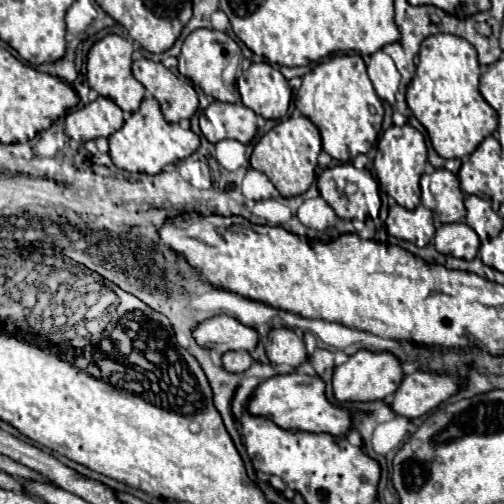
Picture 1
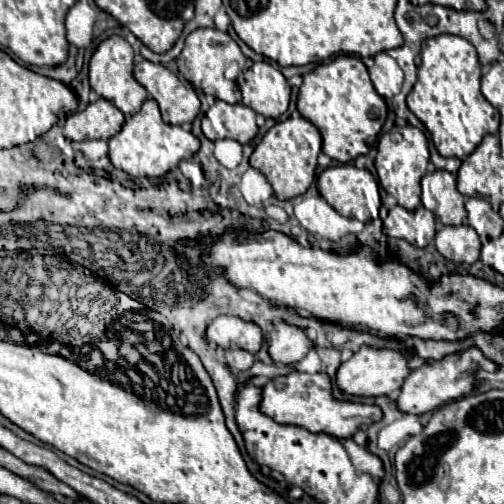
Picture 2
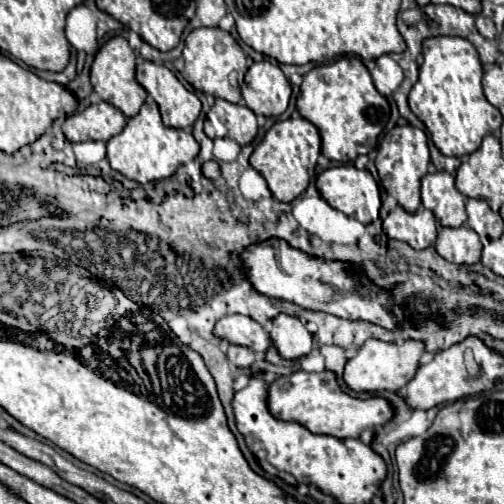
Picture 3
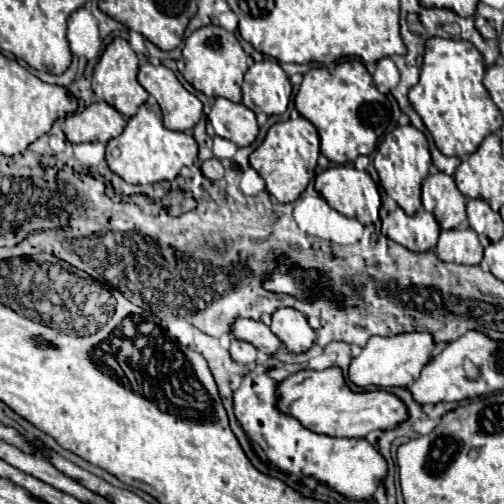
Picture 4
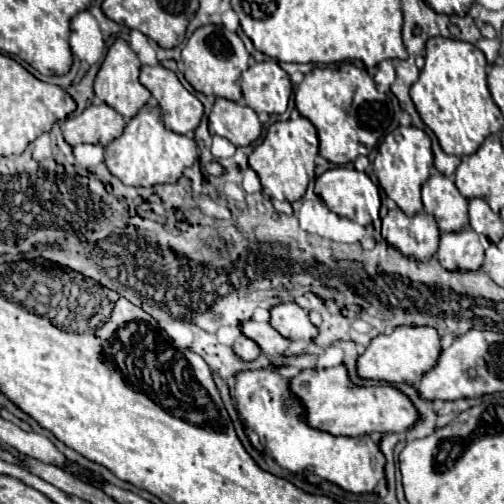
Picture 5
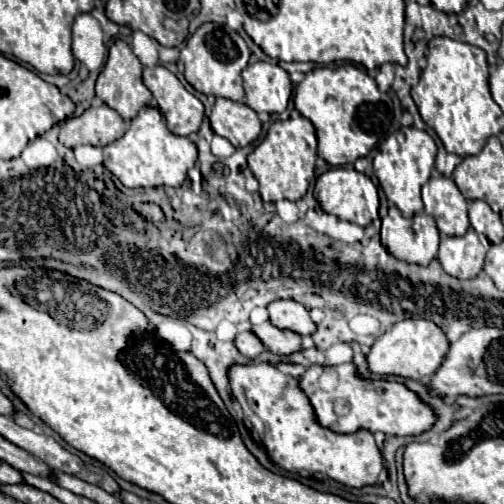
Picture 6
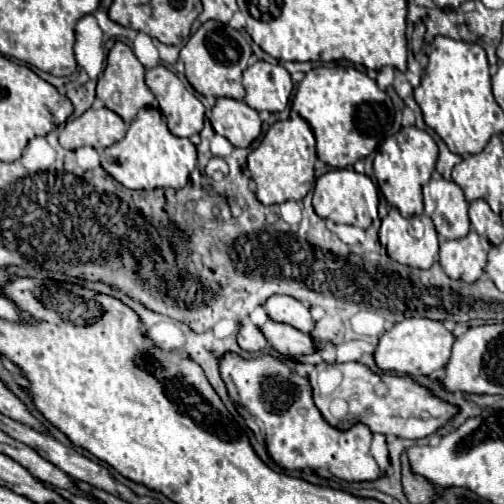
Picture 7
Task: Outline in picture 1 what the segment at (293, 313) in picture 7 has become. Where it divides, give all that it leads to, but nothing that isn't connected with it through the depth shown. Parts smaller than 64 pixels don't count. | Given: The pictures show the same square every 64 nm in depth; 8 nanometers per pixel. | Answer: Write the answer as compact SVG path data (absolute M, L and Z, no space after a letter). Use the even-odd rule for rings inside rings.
M286 326L270 330L266 354L272 364L286 364L290 368L300 366L308 358L304 338Z

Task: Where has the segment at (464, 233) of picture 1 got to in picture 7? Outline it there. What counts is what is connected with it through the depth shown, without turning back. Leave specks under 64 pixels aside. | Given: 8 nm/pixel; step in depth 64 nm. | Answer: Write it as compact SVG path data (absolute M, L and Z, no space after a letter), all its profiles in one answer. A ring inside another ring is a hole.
M470 232L460 240L444 240L440 244L440 264L450 278L468 284L476 282L486 266L486 250L480 244L480 236Z

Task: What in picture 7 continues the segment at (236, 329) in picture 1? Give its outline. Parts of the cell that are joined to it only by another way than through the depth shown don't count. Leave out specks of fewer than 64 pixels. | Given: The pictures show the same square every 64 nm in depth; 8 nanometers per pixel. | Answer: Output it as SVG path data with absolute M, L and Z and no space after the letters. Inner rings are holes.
M268 320L264 326L260 326L260 330L282 356L314 354L318 350L318 342L310 334L304 334L284 322Z

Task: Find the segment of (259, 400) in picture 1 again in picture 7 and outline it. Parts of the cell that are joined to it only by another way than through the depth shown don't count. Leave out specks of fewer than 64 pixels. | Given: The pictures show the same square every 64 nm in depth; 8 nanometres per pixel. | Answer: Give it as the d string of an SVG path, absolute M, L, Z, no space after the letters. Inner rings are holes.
M346 362L336 364L336 368L344 374L342 384L332 394L318 394L318 388L314 390L314 402L328 424L340 430L348 430L352 424L362 422L372 432L378 434L394 434L400 438L426 438L440 430L446 422L450 422L458 414L458 406L440 400L430 388L414 382L410 376L394 376L394 374L376 374L368 366L360 362ZM344 400L346 412L342 416L334 416L332 402Z

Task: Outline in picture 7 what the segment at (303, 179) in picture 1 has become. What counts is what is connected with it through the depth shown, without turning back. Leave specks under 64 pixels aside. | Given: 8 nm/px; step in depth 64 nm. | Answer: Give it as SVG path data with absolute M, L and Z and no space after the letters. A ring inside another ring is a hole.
M290 112L290 118L270 126L268 134L262 138L258 148L248 154L248 170L256 184L256 198L262 204L282 204L286 200L300 202L316 180L314 165L316 162L316 140L308 122Z

